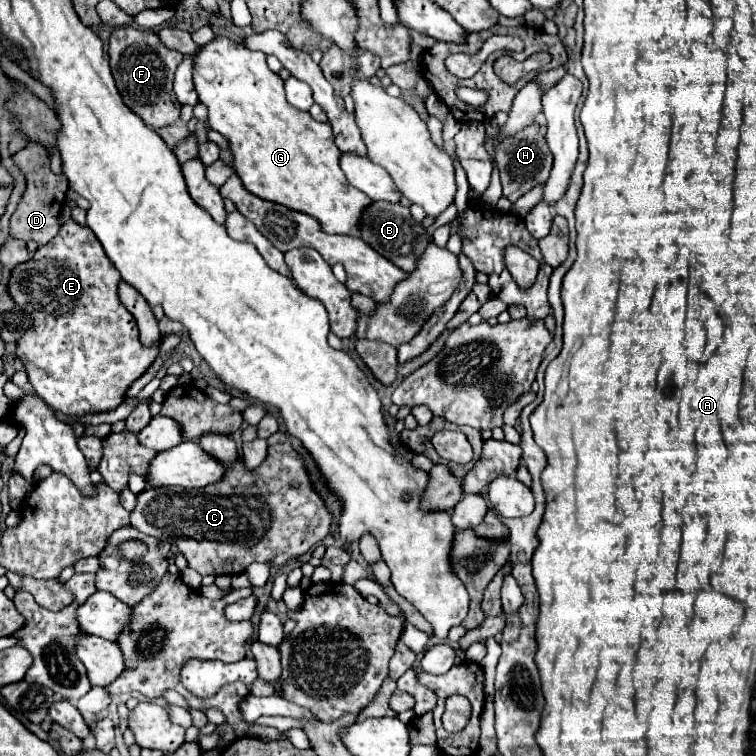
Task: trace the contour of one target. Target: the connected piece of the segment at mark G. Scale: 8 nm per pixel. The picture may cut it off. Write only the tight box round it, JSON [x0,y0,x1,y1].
[194,35,372,237]

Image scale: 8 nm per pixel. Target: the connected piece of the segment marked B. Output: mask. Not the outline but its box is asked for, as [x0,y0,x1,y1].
[362,201,432,273]

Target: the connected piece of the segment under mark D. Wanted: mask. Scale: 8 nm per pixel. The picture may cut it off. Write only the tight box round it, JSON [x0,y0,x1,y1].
[10,143,68,245]

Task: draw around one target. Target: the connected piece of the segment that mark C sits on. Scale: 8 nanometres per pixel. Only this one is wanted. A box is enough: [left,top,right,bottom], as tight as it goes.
[132,443,332,575]

